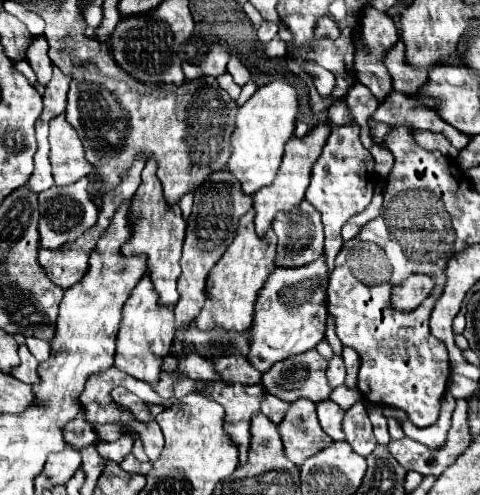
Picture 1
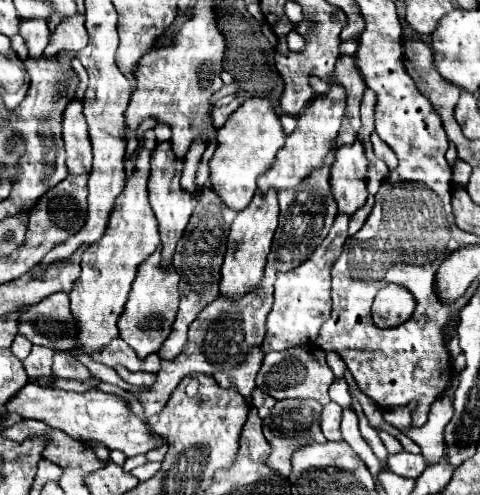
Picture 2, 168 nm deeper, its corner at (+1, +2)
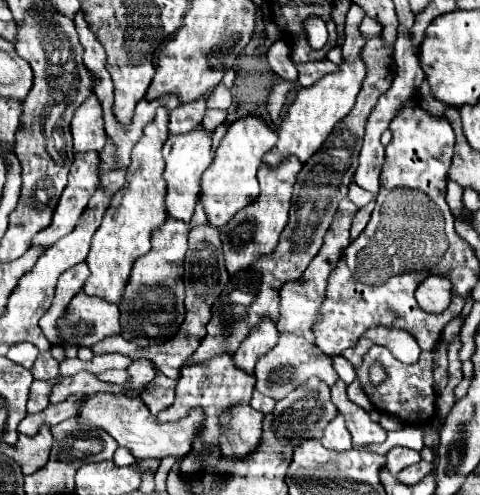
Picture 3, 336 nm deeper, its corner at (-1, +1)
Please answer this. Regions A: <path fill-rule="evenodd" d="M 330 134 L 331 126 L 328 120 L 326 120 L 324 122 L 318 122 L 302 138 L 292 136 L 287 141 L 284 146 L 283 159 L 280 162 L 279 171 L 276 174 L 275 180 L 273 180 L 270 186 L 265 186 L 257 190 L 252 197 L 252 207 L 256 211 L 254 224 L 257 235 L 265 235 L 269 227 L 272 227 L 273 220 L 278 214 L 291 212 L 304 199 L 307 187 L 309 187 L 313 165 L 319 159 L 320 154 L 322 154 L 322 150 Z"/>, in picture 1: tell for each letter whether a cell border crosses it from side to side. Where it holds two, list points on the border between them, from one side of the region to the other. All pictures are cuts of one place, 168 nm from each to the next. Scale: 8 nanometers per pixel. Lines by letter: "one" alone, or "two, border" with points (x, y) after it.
A: one

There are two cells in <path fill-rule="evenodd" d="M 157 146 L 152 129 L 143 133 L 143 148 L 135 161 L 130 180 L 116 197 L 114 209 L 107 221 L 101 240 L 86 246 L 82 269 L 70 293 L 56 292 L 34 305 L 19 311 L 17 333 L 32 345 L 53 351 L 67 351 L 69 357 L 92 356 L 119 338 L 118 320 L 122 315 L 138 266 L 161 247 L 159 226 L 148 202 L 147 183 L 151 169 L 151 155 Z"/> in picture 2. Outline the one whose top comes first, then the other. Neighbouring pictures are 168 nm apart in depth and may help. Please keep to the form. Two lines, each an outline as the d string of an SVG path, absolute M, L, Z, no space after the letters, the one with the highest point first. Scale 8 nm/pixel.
M152 129L145 130L143 133L143 148L135 161L133 172L130 180L125 181L125 188L116 197L114 209L107 221L106 231L103 233L101 240L97 240L94 244L86 246L85 252L82 256L82 269L80 278L78 278L70 290L70 313L74 317L77 326L77 334L75 338L75 346L67 351L69 357L77 360L79 356L92 356L101 348L106 348L114 338L119 338L118 320L122 315L129 292L134 282L138 271L138 266L148 259L150 255L161 247L161 238L159 236L159 226L156 221L156 216L152 212L151 204L148 202L147 183L148 176L151 169L151 155L157 146L157 139L155 138Z
M56 292L19 311L17 333L32 345L53 351L68 351L75 346L77 326L70 313L69 293Z

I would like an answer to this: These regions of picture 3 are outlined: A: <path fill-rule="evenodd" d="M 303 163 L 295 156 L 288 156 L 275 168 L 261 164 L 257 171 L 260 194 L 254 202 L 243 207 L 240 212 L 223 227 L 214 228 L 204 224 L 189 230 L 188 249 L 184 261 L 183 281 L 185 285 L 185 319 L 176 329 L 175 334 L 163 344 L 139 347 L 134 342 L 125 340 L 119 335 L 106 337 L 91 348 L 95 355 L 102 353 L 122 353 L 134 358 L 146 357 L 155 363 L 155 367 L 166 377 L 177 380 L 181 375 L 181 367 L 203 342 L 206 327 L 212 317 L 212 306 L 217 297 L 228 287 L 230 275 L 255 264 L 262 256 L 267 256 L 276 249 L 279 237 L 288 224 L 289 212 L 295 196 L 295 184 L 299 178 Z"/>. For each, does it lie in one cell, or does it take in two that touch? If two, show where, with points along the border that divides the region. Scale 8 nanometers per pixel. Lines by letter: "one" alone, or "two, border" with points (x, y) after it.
A: two, border (219, 228), (218, 235), (224, 266), (230, 274)

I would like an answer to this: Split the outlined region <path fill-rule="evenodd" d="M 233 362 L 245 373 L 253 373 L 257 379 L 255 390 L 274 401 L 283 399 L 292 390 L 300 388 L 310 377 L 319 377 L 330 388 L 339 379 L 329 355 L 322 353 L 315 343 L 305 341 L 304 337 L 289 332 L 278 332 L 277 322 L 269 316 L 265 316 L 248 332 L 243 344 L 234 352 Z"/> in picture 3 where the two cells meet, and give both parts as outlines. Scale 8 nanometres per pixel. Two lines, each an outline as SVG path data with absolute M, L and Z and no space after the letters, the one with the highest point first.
M265 316L251 332L248 332L243 344L240 344L240 348L234 352L234 364L245 373L253 373L259 357L263 357L277 345L280 335L277 322Z
M281 333L277 345L263 357L259 357L259 361L255 365L253 372L255 379L257 379L255 390L264 396L271 397L274 401L278 401L286 397L292 390L300 388L300 385L313 376L324 380L325 384L331 388L339 379L334 370L332 359L329 355L322 353L315 343L305 341L304 337L296 334Z

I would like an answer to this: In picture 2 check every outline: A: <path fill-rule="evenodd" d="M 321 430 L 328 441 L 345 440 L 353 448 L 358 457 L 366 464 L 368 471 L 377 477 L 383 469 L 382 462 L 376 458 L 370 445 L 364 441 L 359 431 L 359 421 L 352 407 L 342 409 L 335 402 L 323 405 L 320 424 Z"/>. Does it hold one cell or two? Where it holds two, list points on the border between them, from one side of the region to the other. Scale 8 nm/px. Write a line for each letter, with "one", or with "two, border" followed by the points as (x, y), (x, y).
A: two, border (342, 409), (340, 435), (343, 438)

